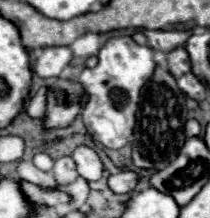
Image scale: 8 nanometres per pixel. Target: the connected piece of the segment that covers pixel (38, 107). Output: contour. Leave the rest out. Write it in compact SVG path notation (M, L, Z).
M43 86L31 98L25 108L26 114L28 114L31 118L41 118L44 115L46 109L46 94L48 94L48 88Z

